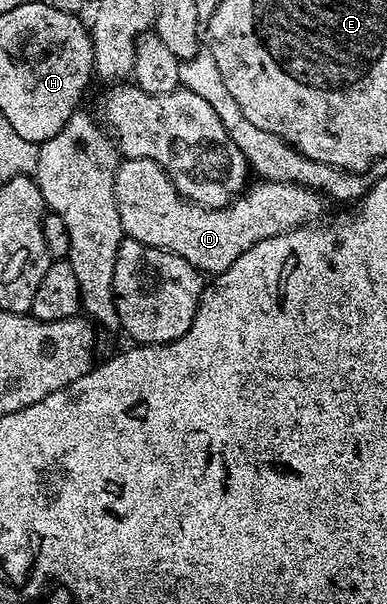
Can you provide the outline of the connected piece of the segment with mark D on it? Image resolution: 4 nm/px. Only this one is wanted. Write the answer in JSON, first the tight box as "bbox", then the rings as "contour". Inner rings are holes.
{"bbox":[115,157,327,275],"contour":[[[125,157],[117,166],[115,175],[115,199],[119,207],[122,234],[130,241],[138,241],[156,249],[166,249],[169,253],[187,259],[205,275],[216,275],[227,271],[243,251],[255,247],[263,239],[271,239],[280,233],[308,226],[327,204],[326,198],[313,189],[304,189],[291,181],[271,181],[261,179],[258,185],[250,184],[244,194],[224,205],[222,209],[210,209],[204,205],[195,205],[181,196],[173,186],[171,179],[155,163],[146,157]]]}

